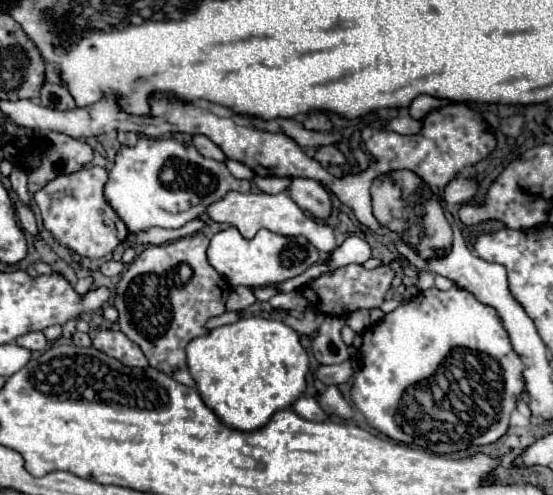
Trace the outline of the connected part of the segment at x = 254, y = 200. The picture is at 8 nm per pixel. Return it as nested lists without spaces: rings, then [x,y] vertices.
[[[229,192],[223,200],[207,206],[207,216],[213,222],[229,224],[229,226],[237,228],[243,234],[243,238],[253,238],[253,234],[257,234],[257,230],[265,228],[265,230],[281,234],[281,236],[305,236],[313,246],[317,246],[325,254],[331,254],[337,248],[335,232],[331,230],[331,226],[327,222],[311,218],[305,210],[301,210],[289,198],[287,192],[281,192],[281,194],[265,194],[265,192],[241,194],[241,192]]]

